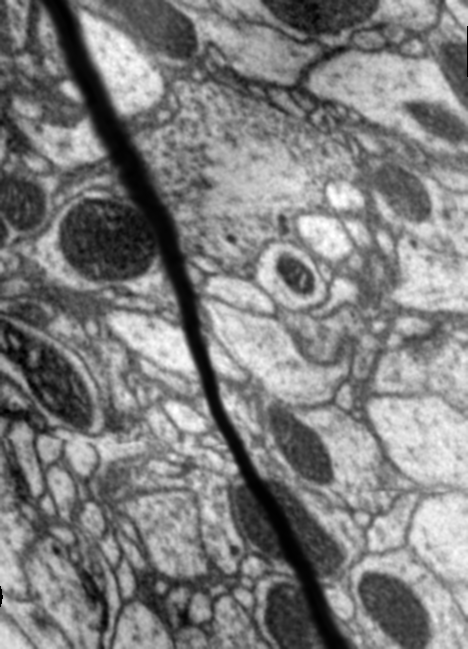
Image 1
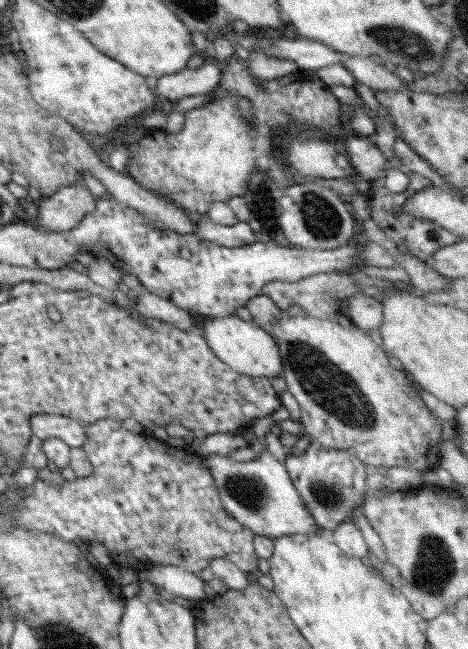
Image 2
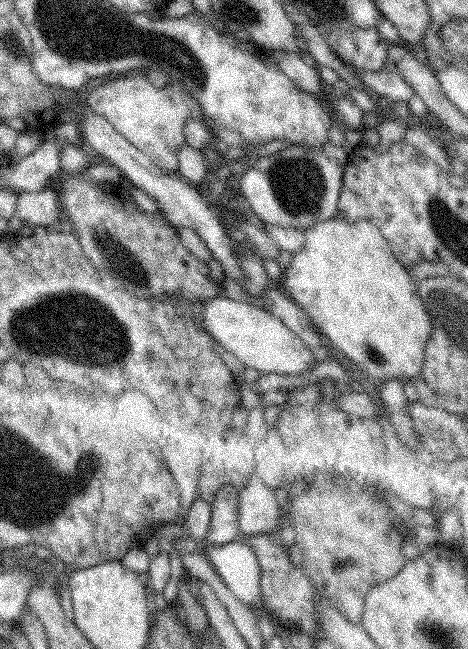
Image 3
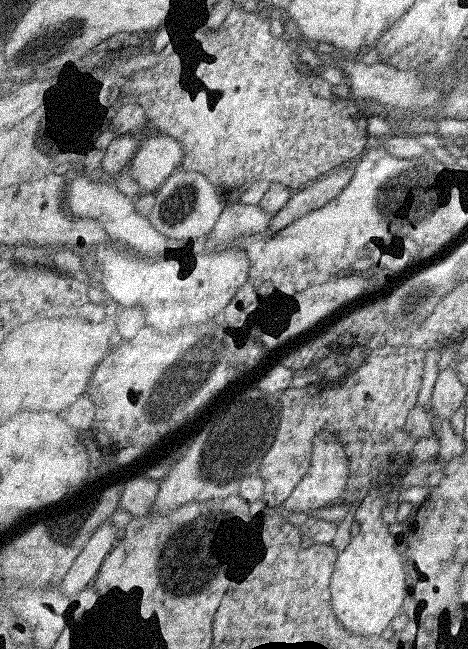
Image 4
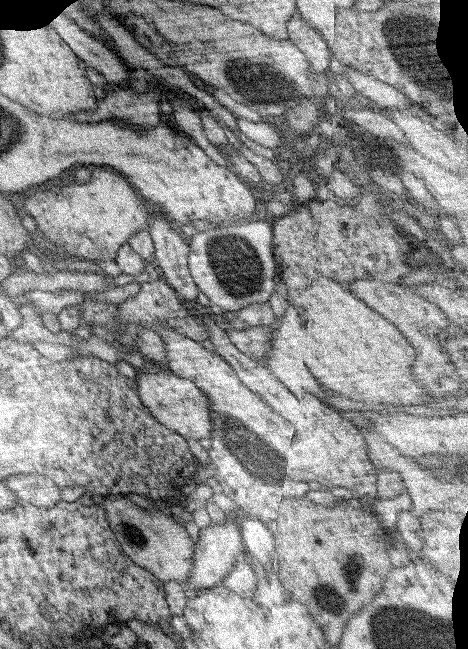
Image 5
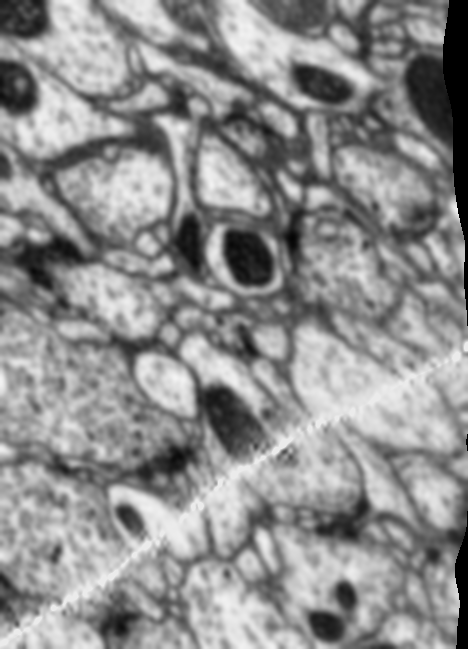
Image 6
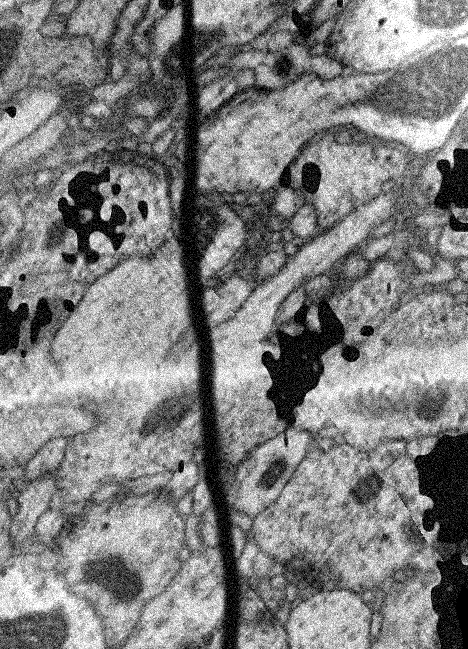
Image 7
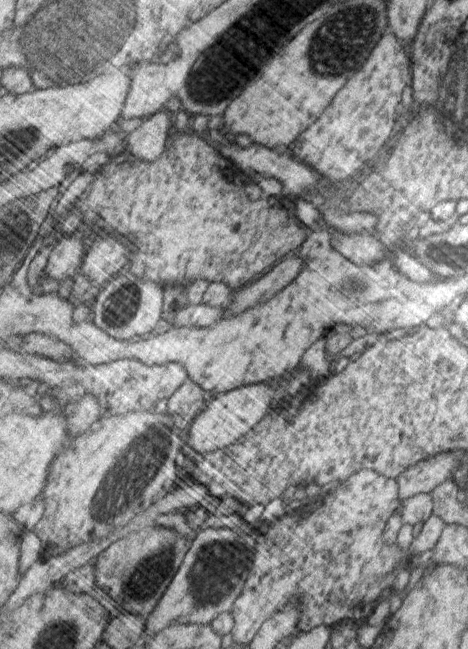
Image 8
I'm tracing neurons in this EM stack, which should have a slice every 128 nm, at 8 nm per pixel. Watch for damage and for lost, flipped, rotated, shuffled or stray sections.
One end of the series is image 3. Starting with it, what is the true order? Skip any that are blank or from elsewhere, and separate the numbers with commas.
3, 7, 5, 6, 2, 8, 4, 1

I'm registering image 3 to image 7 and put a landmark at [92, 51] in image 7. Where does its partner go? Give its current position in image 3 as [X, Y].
[444, 21]

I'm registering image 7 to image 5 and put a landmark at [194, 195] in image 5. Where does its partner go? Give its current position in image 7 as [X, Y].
[219, 171]

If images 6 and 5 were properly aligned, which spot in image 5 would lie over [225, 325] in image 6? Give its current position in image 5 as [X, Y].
[225, 341]

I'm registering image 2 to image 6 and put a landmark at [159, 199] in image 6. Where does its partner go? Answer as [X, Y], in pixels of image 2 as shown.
[220, 162]

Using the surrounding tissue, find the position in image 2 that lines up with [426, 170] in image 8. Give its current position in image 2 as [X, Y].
[10, 126]

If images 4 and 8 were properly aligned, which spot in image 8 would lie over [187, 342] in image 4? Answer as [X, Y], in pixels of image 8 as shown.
[122, 446]

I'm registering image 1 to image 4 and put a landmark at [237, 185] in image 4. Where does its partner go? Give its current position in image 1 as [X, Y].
[218, 250]

